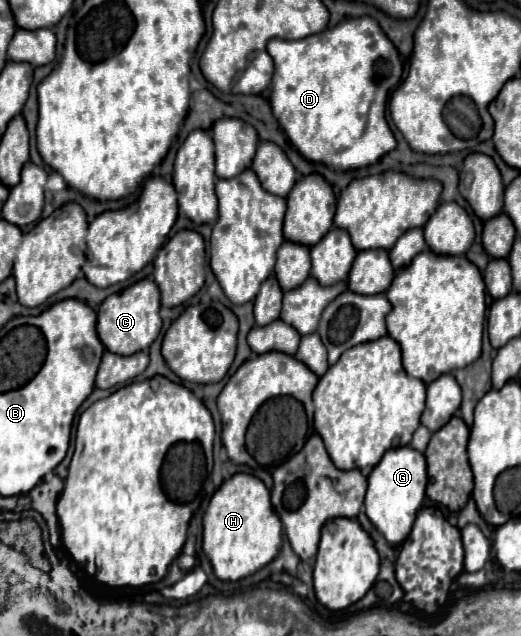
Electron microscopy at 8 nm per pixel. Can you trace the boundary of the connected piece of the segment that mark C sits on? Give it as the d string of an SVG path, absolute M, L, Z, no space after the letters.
M144 278L120 294L108 296L98 308L98 332L104 348L108 352L116 352L120 356L132 356L132 352L148 350L148 346L158 338L162 328L160 310L160 292L154 280Z

